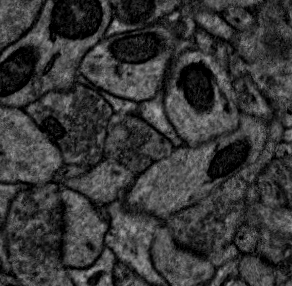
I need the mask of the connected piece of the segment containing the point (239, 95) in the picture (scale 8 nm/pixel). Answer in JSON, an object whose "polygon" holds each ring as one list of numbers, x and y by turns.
{"polygon":[[246,74,232,81,236,103,241,113,249,114,269,123,274,109,257,88,250,75]]}

